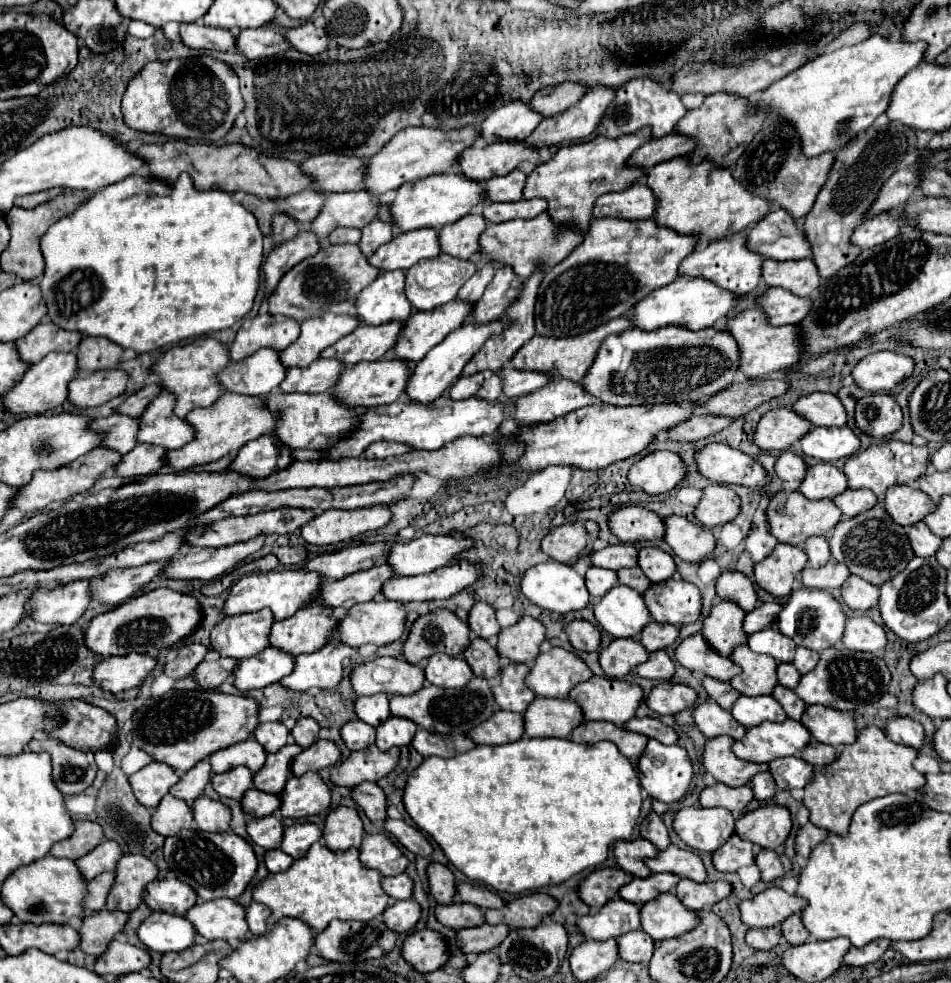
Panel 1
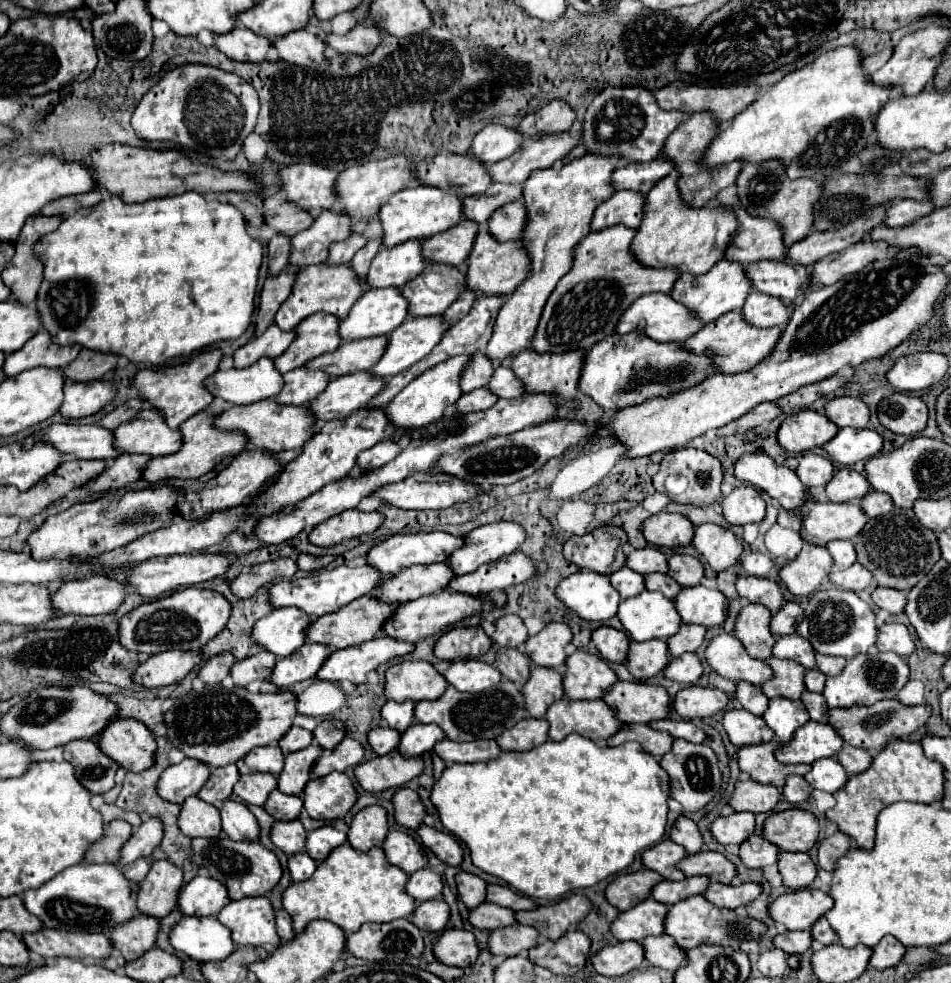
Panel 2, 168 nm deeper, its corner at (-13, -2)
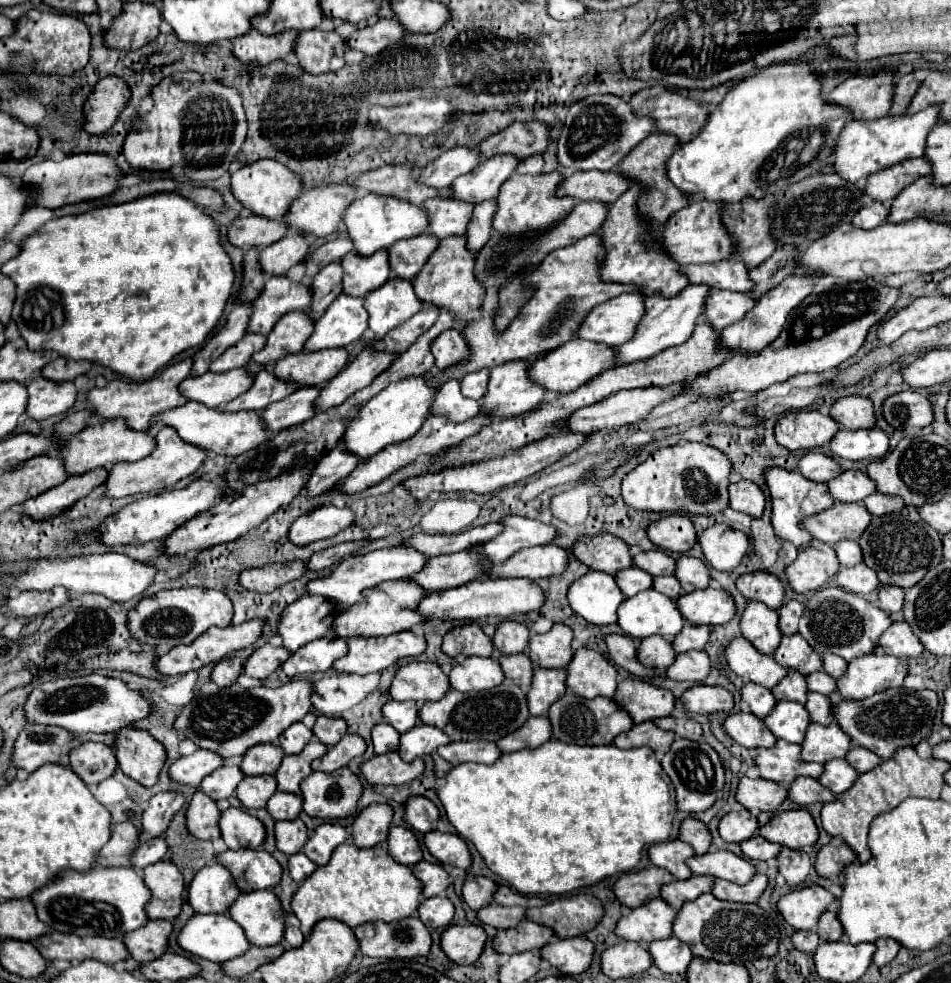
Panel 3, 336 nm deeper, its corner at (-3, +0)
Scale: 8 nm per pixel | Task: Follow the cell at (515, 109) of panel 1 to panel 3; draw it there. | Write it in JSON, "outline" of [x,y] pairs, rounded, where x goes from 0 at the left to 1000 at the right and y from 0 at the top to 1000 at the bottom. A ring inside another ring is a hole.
{"outline":[[[478,149],[466,155],[455,167],[449,167],[443,173],[441,183],[455,191],[468,191],[468,189],[474,189],[481,179],[502,171],[506,163],[508,163],[508,157],[504,155],[504,151]]]}

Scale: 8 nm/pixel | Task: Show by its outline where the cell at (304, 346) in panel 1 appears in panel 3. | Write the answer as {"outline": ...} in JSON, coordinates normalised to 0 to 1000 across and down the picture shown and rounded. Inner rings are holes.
{"outline":[[[304,317],[293,326],[293,330],[289,330],[281,342],[281,352],[268,358],[266,366],[274,372],[287,372],[298,362],[317,358],[329,336],[331,328],[323,317]]]}

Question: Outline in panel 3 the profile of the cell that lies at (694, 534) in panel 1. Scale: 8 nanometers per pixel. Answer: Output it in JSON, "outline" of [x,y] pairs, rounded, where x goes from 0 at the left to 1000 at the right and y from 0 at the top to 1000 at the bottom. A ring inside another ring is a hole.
{"outline":[[[750,533],[733,543],[733,553],[752,580],[771,580],[785,564],[788,547],[764,533]]]}

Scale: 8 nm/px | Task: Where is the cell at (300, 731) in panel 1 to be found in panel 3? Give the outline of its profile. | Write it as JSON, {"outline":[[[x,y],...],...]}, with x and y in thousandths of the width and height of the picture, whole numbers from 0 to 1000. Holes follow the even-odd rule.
{"outline":[[[335,728],[331,739],[329,739],[329,747],[342,757],[342,759],[350,759],[354,757],[365,745],[365,737],[361,730],[346,730],[346,728]]]}

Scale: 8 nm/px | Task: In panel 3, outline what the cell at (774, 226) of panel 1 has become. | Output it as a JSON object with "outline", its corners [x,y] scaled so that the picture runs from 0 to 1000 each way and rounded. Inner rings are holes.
{"outline":[[[729,203],[725,210],[710,216],[701,228],[693,230],[693,236],[689,238],[697,242],[701,256],[710,260],[714,269],[750,269],[773,260],[773,242],[764,236],[758,224],[756,208],[743,203]]]}

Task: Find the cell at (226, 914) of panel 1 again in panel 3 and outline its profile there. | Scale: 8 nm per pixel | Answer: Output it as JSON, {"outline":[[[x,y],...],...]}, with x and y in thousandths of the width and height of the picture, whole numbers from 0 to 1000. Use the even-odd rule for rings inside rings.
{"outline":[[[285,905],[251,909],[241,922],[239,932],[256,944],[266,962],[289,962],[298,954],[300,928]]]}

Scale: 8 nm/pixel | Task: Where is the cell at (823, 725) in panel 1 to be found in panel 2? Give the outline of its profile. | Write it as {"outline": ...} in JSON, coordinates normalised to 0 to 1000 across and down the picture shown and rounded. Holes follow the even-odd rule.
{"outline":[[[926,712],[918,718],[895,718],[895,720],[874,720],[872,722],[872,737],[884,747],[884,751],[899,759],[910,761],[916,765],[924,765],[935,757],[935,753],[947,753],[966,741],[975,739],[975,732],[979,728],[977,716],[964,716],[964,718],[952,718],[945,712]]]}

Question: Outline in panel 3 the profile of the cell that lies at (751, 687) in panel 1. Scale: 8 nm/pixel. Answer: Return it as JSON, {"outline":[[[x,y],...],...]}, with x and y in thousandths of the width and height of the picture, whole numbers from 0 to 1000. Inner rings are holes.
{"outline":[[[830,682],[828,688],[815,700],[811,700],[811,704],[817,712],[836,712],[836,714],[846,716],[846,710],[849,710],[846,688],[836,682]]]}

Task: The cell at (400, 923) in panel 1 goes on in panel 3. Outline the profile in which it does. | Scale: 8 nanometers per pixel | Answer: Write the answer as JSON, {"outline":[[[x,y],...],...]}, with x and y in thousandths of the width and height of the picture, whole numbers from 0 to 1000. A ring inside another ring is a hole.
{"outline":[[[470,911],[449,914],[441,920],[438,930],[441,930],[441,936],[445,936],[445,940],[453,944],[466,944],[466,942],[472,942],[476,934],[476,920]]]}

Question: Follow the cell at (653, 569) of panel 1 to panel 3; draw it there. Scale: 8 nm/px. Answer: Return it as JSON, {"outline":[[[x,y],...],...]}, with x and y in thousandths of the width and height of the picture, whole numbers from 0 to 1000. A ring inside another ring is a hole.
{"outline":[[[714,566],[710,576],[710,588],[716,592],[718,602],[729,602],[733,598],[743,598],[746,580],[743,576],[729,566]]]}

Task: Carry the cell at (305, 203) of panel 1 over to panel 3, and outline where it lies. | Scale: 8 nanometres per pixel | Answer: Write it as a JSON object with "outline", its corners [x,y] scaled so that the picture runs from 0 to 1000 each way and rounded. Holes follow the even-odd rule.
{"outline":[[[260,220],[249,222],[241,230],[241,244],[256,252],[256,250],[270,250],[279,252],[302,238],[302,228],[293,224],[281,224],[279,220]]]}

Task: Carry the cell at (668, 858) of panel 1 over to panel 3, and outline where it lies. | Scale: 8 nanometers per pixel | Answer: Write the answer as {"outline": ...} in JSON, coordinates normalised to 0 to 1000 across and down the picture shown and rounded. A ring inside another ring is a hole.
{"outline":[[[748,865],[737,871],[727,871],[722,881],[729,889],[748,889],[773,899],[783,899],[794,889],[792,879],[764,865]]]}

